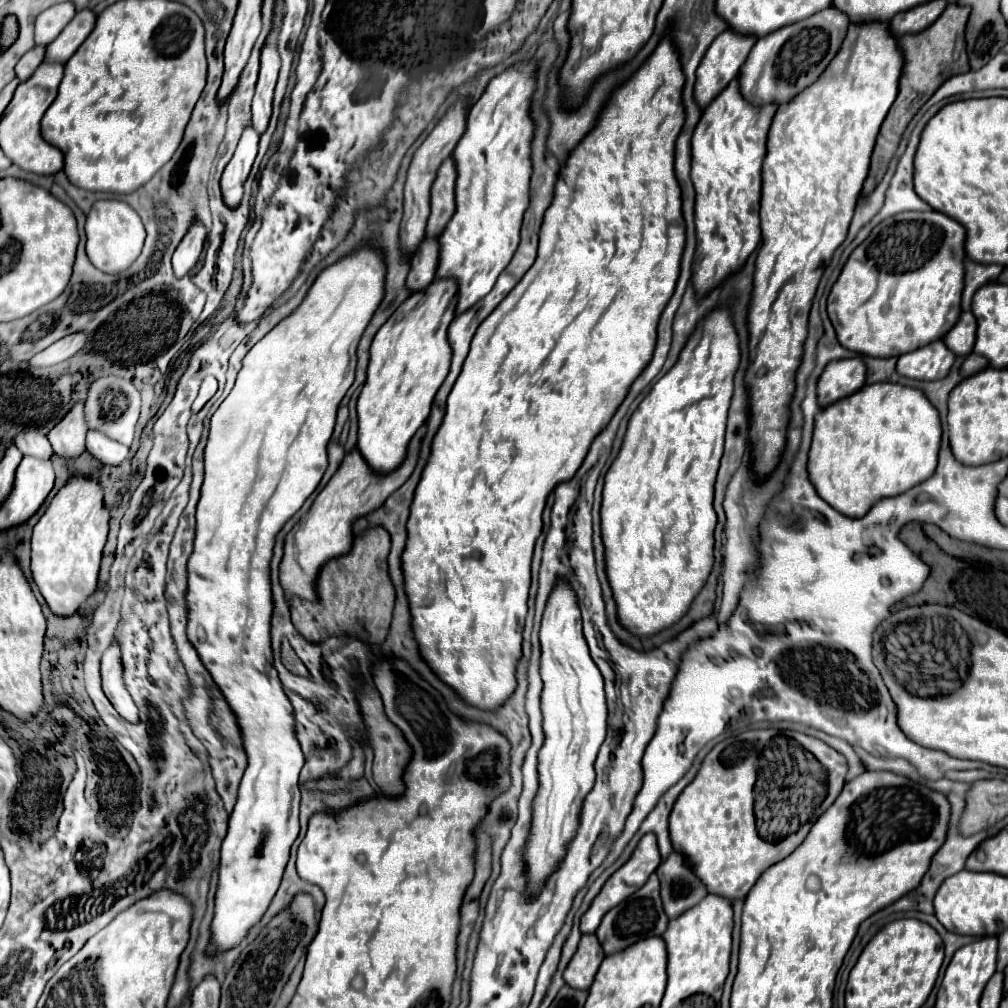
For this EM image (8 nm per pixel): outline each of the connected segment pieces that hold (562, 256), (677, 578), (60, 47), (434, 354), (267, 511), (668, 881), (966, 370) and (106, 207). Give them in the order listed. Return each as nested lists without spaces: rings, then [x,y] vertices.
[[[664,38],[660,40],[656,52],[652,52],[652,56],[644,62],[644,66],[640,66],[640,70],[628,82],[614,90],[598,124],[568,156],[556,182],[556,196],[544,214],[538,258],[524,274],[520,284],[516,284],[516,288],[512,288],[512,292],[504,298],[504,304],[500,304],[500,308],[496,308],[496,312],[492,312],[492,316],[488,316],[488,320],[480,324],[480,332],[476,332],[476,336],[472,338],[468,360],[464,362],[464,368],[448,396],[444,420],[436,432],[436,440],[432,440],[428,464],[414,492],[410,518],[406,524],[408,540],[402,552],[404,590],[412,608],[412,632],[416,634],[416,642],[420,644],[420,656],[428,660],[428,666],[436,672],[436,676],[444,684],[448,684],[464,702],[480,710],[500,708],[500,704],[504,704],[504,700],[508,700],[508,696],[512,696],[512,692],[516,690],[516,664],[522,656],[522,630],[530,588],[530,560],[534,542],[542,530],[542,510],[546,496],[556,484],[566,482],[574,476],[594,436],[608,424],[608,420],[624,400],[630,384],[650,362],[656,344],[658,318],[668,304],[680,274],[680,258],[684,250],[684,218],[680,210],[680,186],[674,176],[674,142],[684,124],[682,86],[684,74],[678,54],[672,46],[672,40]]]
[[[728,310],[710,312],[694,330],[674,368],[662,376],[628,422],[622,448],[606,472],[600,526],[606,576],[614,594],[618,622],[634,636],[654,636],[674,626],[688,610],[714,566],[714,482],[724,448],[732,378],[740,362],[738,338]]]
[[[92,10],[78,12],[70,20],[70,24],[60,32],[60,36],[46,46],[44,62],[64,64],[78,50],[78,46],[86,40],[86,36],[92,32],[94,22],[96,22],[96,16],[92,14]]]
[[[454,280],[432,282],[426,290],[414,292],[376,332],[370,348],[368,378],[358,398],[358,442],[356,448],[376,474],[394,472],[408,452],[416,430],[430,414],[434,396],[442,386],[452,350],[446,330],[454,320]]]
[[[360,248],[360,250],[356,250],[354,254],[350,254],[350,256],[346,256],[346,258],[342,258],[340,262],[336,262],[336,264],[332,264],[332,266],[328,266],[318,278],[316,278],[316,282],[312,284],[312,288],[308,290],[308,294],[306,294],[306,298],[304,298],[304,302],[294,310],[294,314],[292,316],[288,316],[288,318],[284,318],[278,326],[274,326],[260,342],[256,342],[252,348],[250,348],[250,352],[246,354],[246,358],[242,360],[242,370],[240,370],[240,374],[238,374],[238,378],[236,378],[236,384],[234,384],[234,388],[232,388],[232,392],[228,394],[228,398],[222,402],[222,406],[218,408],[218,412],[210,418],[210,438],[208,438],[208,444],[206,444],[206,450],[204,450],[204,460],[206,460],[206,476],[204,476],[204,484],[202,484],[202,494],[200,494],[200,502],[198,502],[198,510],[196,510],[196,540],[194,540],[194,552],[192,552],[192,556],[190,556],[190,560],[188,560],[188,594],[186,594],[186,602],[188,602],[188,608],[190,608],[190,614],[188,614],[188,638],[190,638],[190,642],[192,642],[192,646],[196,648],[196,652],[200,654],[200,660],[204,662],[204,666],[208,668],[208,672],[212,674],[212,678],[214,678],[214,682],[220,686],[220,690],[222,690],[222,694],[224,694],[224,698],[228,700],[228,704],[232,706],[232,710],[234,710],[234,714],[236,714],[236,718],[238,718],[238,724],[240,724],[240,730],[244,732],[242,734],[242,740],[244,740],[244,748],[246,748],[246,754],[248,754],[248,768],[246,768],[246,772],[244,772],[244,778],[242,778],[242,782],[240,782],[240,790],[238,790],[238,802],[236,802],[236,806],[234,806],[234,812],[230,814],[230,826],[228,826],[228,834],[226,834],[226,838],[224,838],[224,842],[222,842],[222,848],[220,848],[220,866],[218,866],[218,888],[216,888],[216,896],[214,896],[214,916],[212,916],[212,924],[210,924],[210,942],[208,942],[208,948],[206,948],[206,956],[216,956],[216,954],[224,954],[224,952],[228,952],[228,950],[232,950],[232,948],[236,948],[246,936],[248,936],[248,932],[250,932],[250,928],[252,926],[256,926],[260,920],[262,920],[262,916],[264,916],[264,912],[268,910],[268,906],[270,906],[270,902],[272,902],[272,898],[274,898],[274,894],[276,894],[276,890],[278,890],[278,886],[280,886],[280,880],[282,880],[282,874],[284,874],[284,868],[286,868],[286,862],[288,862],[288,858],[290,858],[290,848],[292,848],[292,844],[294,844],[294,840],[298,838],[298,832],[300,832],[300,826],[298,826],[298,804],[300,804],[300,788],[298,788],[298,774],[300,774],[300,768],[302,768],[302,764],[304,764],[304,754],[302,754],[302,750],[300,750],[300,744],[298,744],[298,740],[296,740],[296,736],[294,736],[294,714],[292,714],[292,704],[290,704],[290,700],[286,698],[286,694],[284,694],[284,690],[282,690],[282,684],[280,684],[280,680],[278,680],[278,672],[274,670],[274,666],[272,666],[272,648],[270,648],[270,616],[272,616],[272,592],[270,592],[270,558],[272,558],[272,548],[274,548],[274,536],[280,532],[280,528],[286,524],[286,520],[290,520],[298,510],[300,510],[300,506],[306,502],[306,498],[316,490],[316,486],[320,484],[320,480],[322,480],[322,476],[324,476],[324,472],[326,472],[326,466],[328,466],[328,460],[326,460],[326,446],[328,446],[328,440],[330,440],[330,436],[332,436],[332,430],[334,430],[334,424],[336,424],[336,410],[338,410],[338,406],[340,406],[340,402],[342,402],[342,398],[344,398],[344,394],[348,392],[348,388],[350,388],[350,384],[354,382],[354,370],[356,370],[356,344],[358,344],[358,340],[360,340],[360,336],[362,336],[362,332],[364,332],[364,328],[366,328],[366,324],[370,322],[370,318],[372,318],[372,314],[374,314],[374,310],[378,308],[378,304],[380,304],[380,300],[382,300],[382,296],[384,296],[384,274],[386,274],[386,270],[384,270],[384,262],[382,262],[382,254],[380,252],[376,252],[376,250],[370,250],[370,248]]]
[[[676,852],[668,856],[656,870],[660,878],[660,896],[668,918],[676,918],[682,912],[696,906],[708,892],[694,872],[684,864],[684,858]]]
[[[970,354],[966,358],[966,362],[962,364],[962,368],[960,368],[960,374],[962,374],[962,378],[970,378],[970,376],[974,376],[976,372],[980,372],[984,368],[988,368],[988,360],[980,354]]]
[[[98,200],[86,216],[84,230],[88,238],[86,240],[88,260],[106,274],[118,274],[130,268],[130,264],[138,258],[146,238],[140,216],[126,202],[120,200]]]

